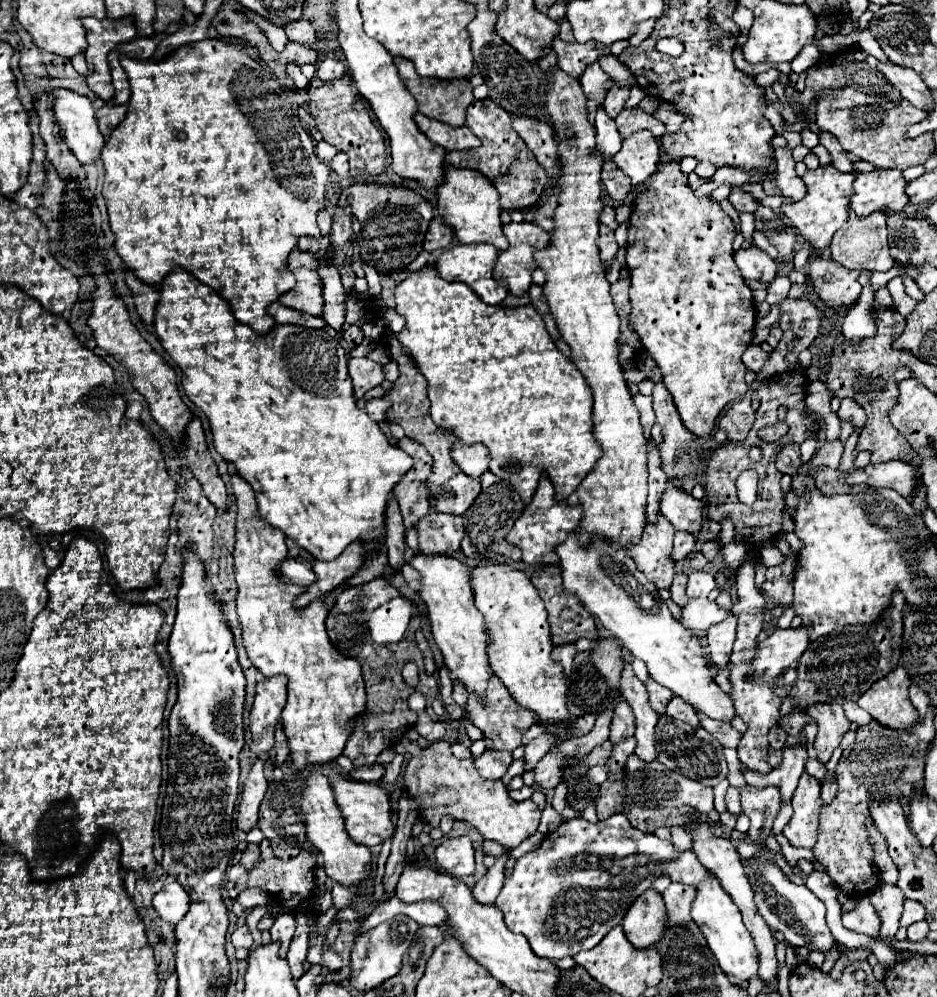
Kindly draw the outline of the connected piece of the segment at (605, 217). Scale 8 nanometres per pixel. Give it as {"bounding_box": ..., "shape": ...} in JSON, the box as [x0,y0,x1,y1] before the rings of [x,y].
{"bounding_box":[600,204,619,231],"shape":[[[604,204],[603,213],[601,213],[600,221],[614,231],[619,226],[615,215],[615,209],[609,204]]]}

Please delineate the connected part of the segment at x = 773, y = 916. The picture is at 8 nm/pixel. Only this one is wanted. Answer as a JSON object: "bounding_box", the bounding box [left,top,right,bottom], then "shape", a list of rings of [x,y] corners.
{"bounding_box":[743,855,835,953],"shape":[[[755,855],[743,861],[743,865],[749,885],[755,891],[755,905],[759,909],[759,915],[773,931],[781,931],[785,935],[785,941],[795,947],[807,945],[809,949],[821,949],[827,953],[835,945],[835,939],[825,923],[825,903],[821,899],[817,899],[807,887],[799,887],[789,881],[789,877],[767,857]]]}

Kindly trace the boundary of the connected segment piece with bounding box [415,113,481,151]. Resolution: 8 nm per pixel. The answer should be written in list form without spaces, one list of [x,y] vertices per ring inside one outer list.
[[[423,113],[415,115],[415,123],[417,127],[435,143],[441,145],[445,151],[453,151],[453,149],[473,149],[479,147],[481,141],[479,137],[475,137],[465,125],[461,127],[451,127],[447,123],[435,121],[431,117],[425,117]]]

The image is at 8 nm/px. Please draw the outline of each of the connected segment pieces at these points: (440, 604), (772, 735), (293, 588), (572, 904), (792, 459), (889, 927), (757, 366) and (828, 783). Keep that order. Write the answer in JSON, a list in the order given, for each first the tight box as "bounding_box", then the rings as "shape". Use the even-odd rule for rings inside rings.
[{"bounding_box":[409,553,491,697],"shape":[[[415,553],[409,565],[421,575],[419,595],[427,603],[431,633],[443,653],[445,665],[451,669],[451,679],[463,681],[467,691],[483,697],[491,667],[487,661],[487,633],[483,617],[477,611],[473,603],[473,591],[469,589],[469,567],[455,557],[425,553]]]},{"bounding_box":[768,724,787,750],"shape":[[[778,724],[774,725],[769,733],[768,733],[768,740],[770,743],[770,747],[775,750],[780,750],[785,747],[785,739],[787,739],[787,733],[780,729]]]},{"bounding_box":[231,473,365,771],"shape":[[[239,473],[231,475],[231,489],[237,499],[237,523],[235,523],[235,551],[233,551],[233,561],[235,561],[235,577],[237,577],[237,615],[239,623],[243,629],[243,643],[247,649],[247,655],[251,663],[261,669],[265,677],[285,673],[289,679],[287,685],[287,703],[281,713],[281,723],[285,727],[285,735],[289,741],[291,749],[291,759],[293,759],[293,769],[299,771],[309,763],[327,763],[343,753],[345,741],[349,739],[351,729],[347,727],[347,721],[361,715],[365,711],[365,687],[363,687],[363,677],[361,677],[361,665],[353,659],[345,659],[329,641],[329,635],[325,631],[325,617],[329,613],[331,601],[347,587],[347,583],[339,585],[325,597],[311,601],[307,607],[297,609],[295,607],[295,597],[303,595],[301,585],[289,585],[277,575],[277,567],[281,561],[287,557],[287,545],[285,545],[285,535],[267,525],[265,521],[259,519],[257,515],[257,503],[255,503],[255,493],[249,483]]]},{"bounding_box":[497,813,757,981],"shape":[[[623,813],[597,823],[583,817],[567,819],[557,831],[545,835],[539,849],[517,859],[515,871],[505,879],[497,897],[497,907],[503,911],[509,929],[525,935],[539,957],[573,957],[583,949],[593,949],[623,921],[629,905],[657,877],[669,875],[671,881],[689,883],[697,889],[691,917],[703,931],[719,967],[739,981],[757,975],[757,951],[737,905],[717,883],[717,877],[699,863],[693,849],[679,851],[671,841],[663,841],[631,825],[623,833],[625,823],[629,821]]]},{"bounding_box":[777,443,801,475],"shape":[[[791,443],[791,445],[783,445],[779,455],[777,455],[777,469],[781,473],[789,473],[795,475],[801,467],[801,453],[799,453],[799,445]]]},{"bounding_box":[871,883,905,941],"shape":[[[881,883],[881,885],[877,885],[877,889],[873,889],[871,903],[877,909],[877,915],[881,921],[879,939],[891,941],[895,937],[895,933],[899,929],[899,917],[901,917],[903,901],[905,901],[905,897],[903,897],[901,889],[897,889],[897,885]]]},{"bounding_box":[743,345,763,373],"shape":[[[751,345],[745,353],[743,353],[743,363],[753,369],[755,373],[759,373],[763,369],[763,351],[757,347],[757,345]]]},{"bounding_box":[821,773,837,805],"shape":[[[827,773],[825,779],[823,779],[823,783],[821,783],[821,799],[823,799],[823,805],[831,803],[833,797],[835,797],[835,793],[837,793],[837,781],[835,781],[833,775]]]}]

